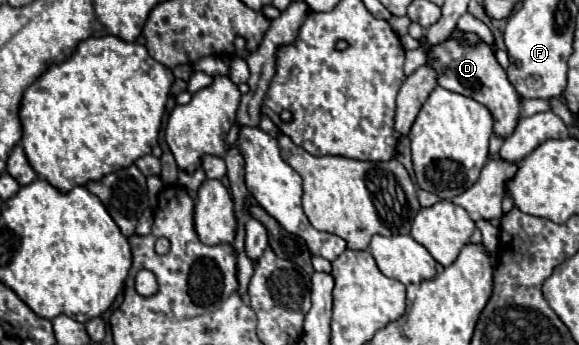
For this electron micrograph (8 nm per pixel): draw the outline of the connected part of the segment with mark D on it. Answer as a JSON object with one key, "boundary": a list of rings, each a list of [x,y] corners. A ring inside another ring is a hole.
{"boundary":[[[456,32],[454,36],[446,38],[444,42],[430,46],[428,50],[428,66],[438,72],[438,86],[458,92],[462,96],[474,98],[476,102],[484,104],[490,114],[494,116],[494,134],[506,138],[514,132],[514,126],[518,124],[518,114],[520,114],[520,100],[518,92],[510,84],[504,68],[498,64],[494,50],[490,44],[484,40],[476,42],[474,46],[468,46],[462,40],[464,32]]]}

